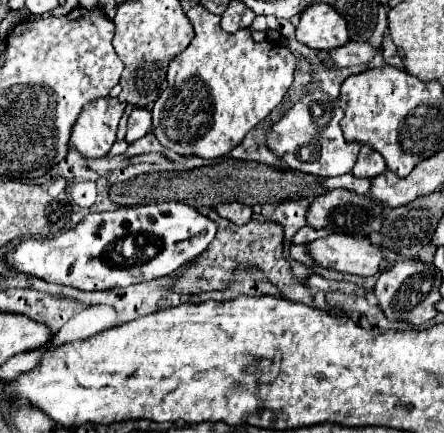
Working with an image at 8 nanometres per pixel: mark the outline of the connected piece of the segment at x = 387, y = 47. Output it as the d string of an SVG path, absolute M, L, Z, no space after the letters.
M385 33L385 37L383 37L381 49L383 49L383 57L385 57L387 65L393 65L393 67L403 67L401 57L397 55L397 49L395 49L395 45L393 45L393 41L391 41L391 37L389 37L387 33Z

